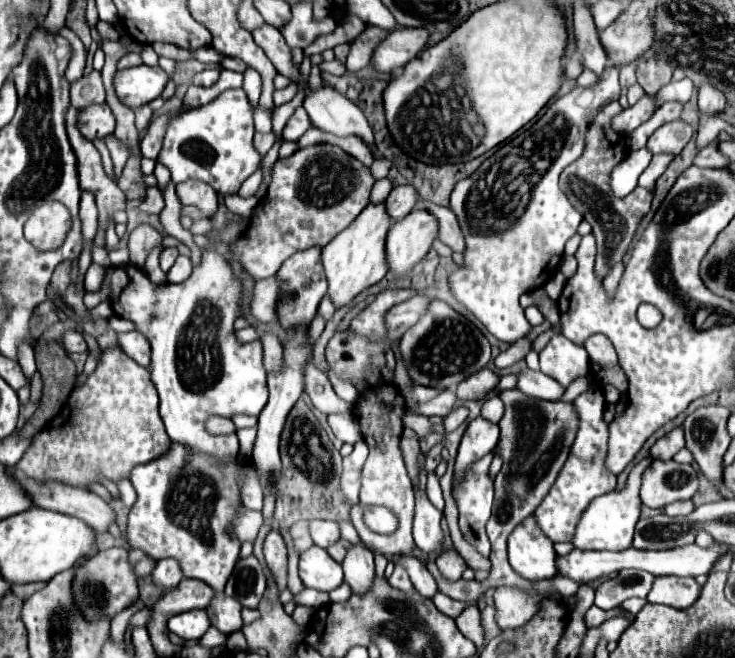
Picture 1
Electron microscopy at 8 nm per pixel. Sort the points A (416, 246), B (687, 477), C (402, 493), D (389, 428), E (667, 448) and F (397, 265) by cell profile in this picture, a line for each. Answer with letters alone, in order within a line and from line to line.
A F
B
C D
E

